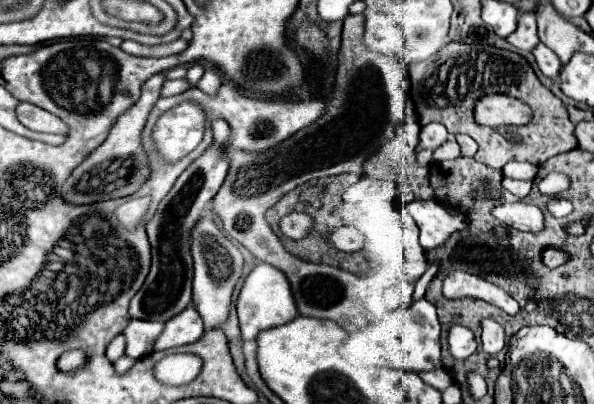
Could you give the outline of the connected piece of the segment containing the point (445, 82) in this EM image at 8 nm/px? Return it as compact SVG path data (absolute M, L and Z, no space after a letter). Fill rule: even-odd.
M448 43L428 61L410 65L408 75L410 99L416 107L420 125L436 121L442 123L448 129L448 133L470 135L479 146L474 159L492 169L504 169L508 161L530 161L534 165L542 165L550 157L572 151L576 147L574 123L568 119L566 105L540 83L530 63L518 53L484 43ZM490 93L506 93L518 97L534 109L532 123L522 127L522 131L516 131L520 139L518 143L510 143L496 129L482 127L474 121L476 101Z

